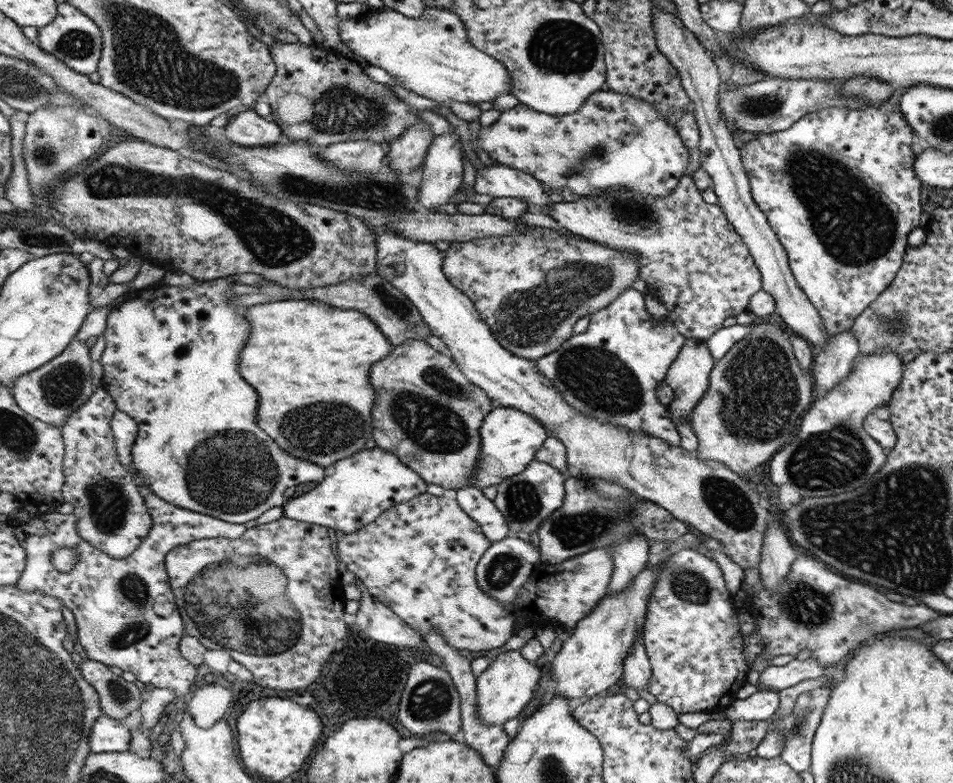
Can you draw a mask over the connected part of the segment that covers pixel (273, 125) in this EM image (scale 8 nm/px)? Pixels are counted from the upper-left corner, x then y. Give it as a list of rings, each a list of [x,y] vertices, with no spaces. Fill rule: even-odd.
[[[239,109],[224,127],[226,140],[245,147],[265,147],[285,139],[283,127],[274,117],[264,118],[254,109]]]

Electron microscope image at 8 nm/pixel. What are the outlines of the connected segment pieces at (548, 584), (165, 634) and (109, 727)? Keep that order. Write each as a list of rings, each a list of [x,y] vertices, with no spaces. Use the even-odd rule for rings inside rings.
[[[424,493],[416,496],[412,500],[405,503],[397,504],[390,507],[388,511],[384,511],[373,523],[362,527],[360,531],[346,533],[338,541],[338,554],[341,556],[342,562],[346,563],[346,566],[350,572],[353,572],[357,578],[359,578],[368,588],[369,593],[376,597],[380,602],[385,603],[392,612],[395,612],[406,624],[410,625],[413,629],[423,636],[430,634],[432,631],[441,633],[441,636],[448,640],[450,646],[458,650],[494,650],[500,648],[514,636],[515,623],[519,620],[529,620],[536,624],[550,624],[556,626],[569,626],[574,629],[577,624],[593,610],[594,607],[600,604],[600,600],[606,595],[606,590],[609,588],[610,579],[613,578],[614,560],[612,552],[604,547],[594,549],[593,551],[585,552],[584,555],[575,556],[572,559],[566,559],[560,561],[558,564],[550,564],[540,562],[537,569],[533,570],[528,577],[528,580],[522,585],[516,598],[511,603],[503,603],[496,600],[493,596],[487,595],[486,592],[482,592],[482,589],[477,583],[477,564],[481,560],[481,556],[489,550],[492,541],[481,531],[481,525],[477,523],[467,513],[461,505],[460,499],[452,499],[443,496],[434,496],[428,493]]]
[[[117,409],[113,415],[112,429],[120,450],[120,460],[128,467],[152,514],[153,527],[149,535],[132,555],[118,559],[94,548],[80,535],[74,513],[55,511],[26,521],[13,521],[18,538],[29,552],[28,567],[17,585],[28,592],[57,596],[65,603],[75,616],[78,642],[88,659],[102,662],[106,667],[131,672],[142,687],[172,688],[177,698],[182,700],[184,694],[190,692],[198,674],[196,666],[181,656],[180,643],[186,635],[181,613],[176,608],[168,616],[159,616],[154,611],[158,596],[164,596],[166,602],[175,602],[173,587],[164,568],[166,555],[181,544],[208,538],[236,539],[248,529],[244,524],[229,523],[162,500],[142,482],[133,467],[133,445],[140,434],[137,421],[129,413]],[[61,546],[75,550],[78,555],[78,562],[68,572],[56,570],[52,562],[52,553]]]
[[[102,717],[94,724],[89,744],[92,752],[124,752],[128,751],[132,735],[130,731],[121,724],[121,721],[112,718]]]

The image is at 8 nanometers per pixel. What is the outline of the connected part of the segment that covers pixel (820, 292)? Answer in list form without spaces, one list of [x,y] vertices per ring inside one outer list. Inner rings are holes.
[[[896,88],[890,100],[879,107],[866,107],[865,109],[849,109],[846,107],[826,107],[820,111],[814,111],[797,120],[792,127],[785,131],[758,133],[756,138],[749,140],[740,148],[741,160],[744,162],[745,172],[749,176],[749,185],[752,186],[752,198],[760,210],[768,219],[773,232],[780,238],[781,244],[788,253],[789,267],[796,277],[797,284],[805,291],[809,301],[821,314],[825,323],[825,329],[830,335],[848,331],[854,324],[857,316],[860,316],[874,300],[880,298],[882,292],[890,286],[902,266],[905,252],[909,248],[909,235],[920,224],[922,214],[922,182],[918,180],[914,172],[916,154],[912,152],[910,144],[914,140],[910,125],[899,111],[899,102],[906,93],[905,88]]]

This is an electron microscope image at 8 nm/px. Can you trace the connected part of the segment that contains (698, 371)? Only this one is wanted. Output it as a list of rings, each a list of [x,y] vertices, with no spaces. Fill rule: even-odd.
[[[687,339],[682,352],[669,368],[665,383],[674,391],[669,415],[674,423],[684,418],[690,422],[693,408],[709,388],[709,376],[716,362],[702,339]]]

